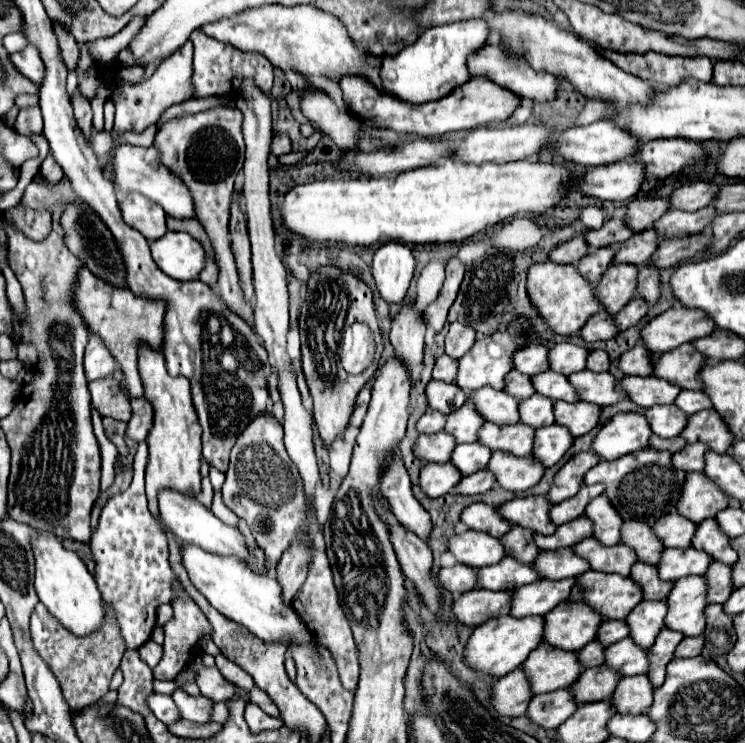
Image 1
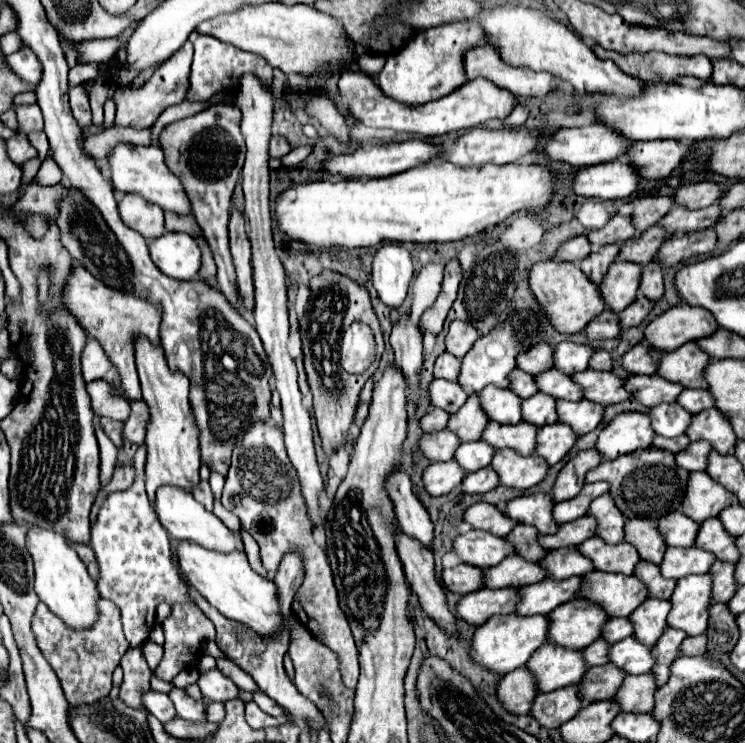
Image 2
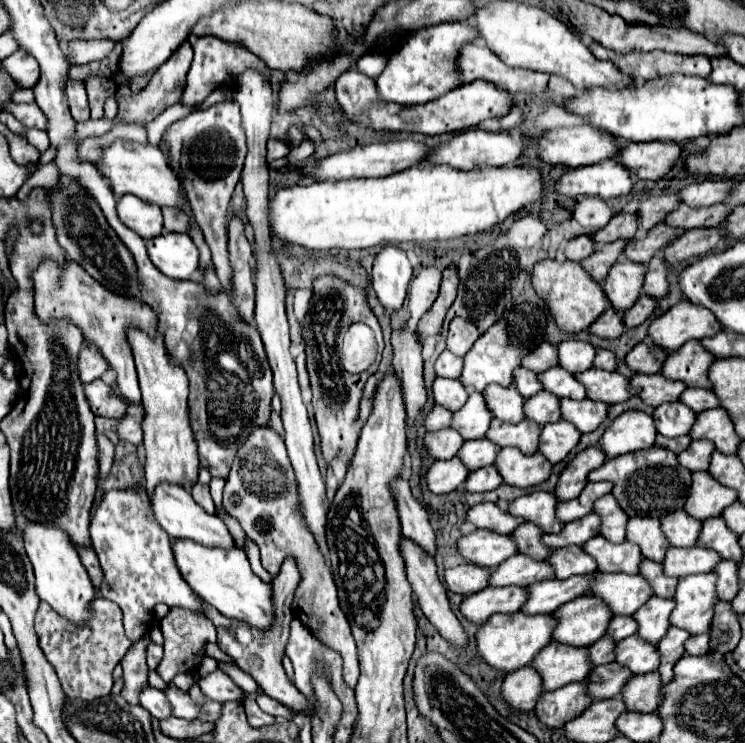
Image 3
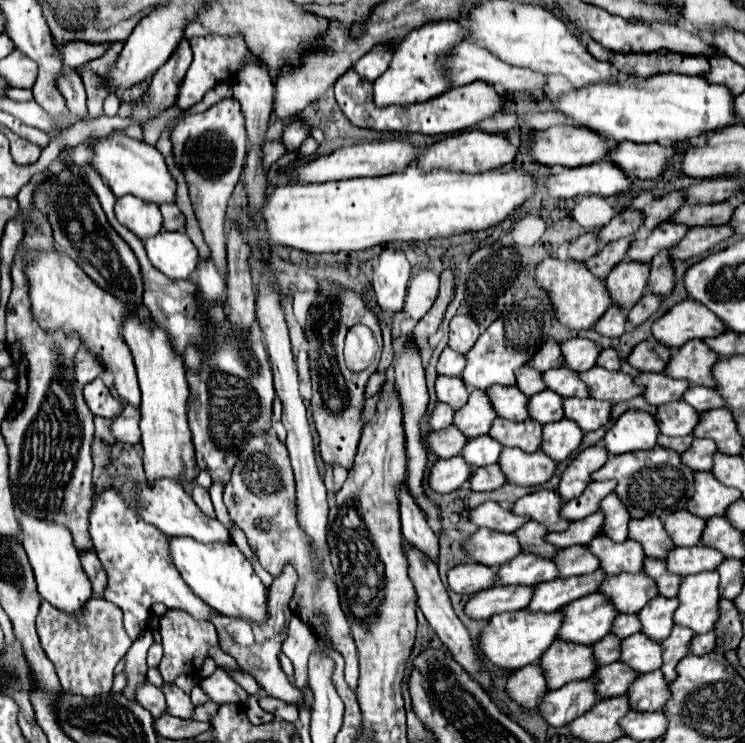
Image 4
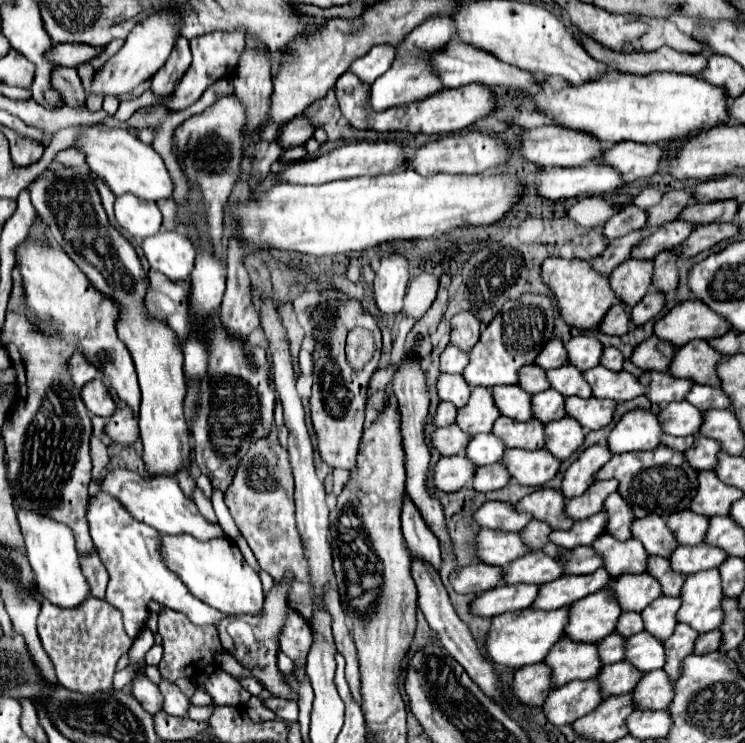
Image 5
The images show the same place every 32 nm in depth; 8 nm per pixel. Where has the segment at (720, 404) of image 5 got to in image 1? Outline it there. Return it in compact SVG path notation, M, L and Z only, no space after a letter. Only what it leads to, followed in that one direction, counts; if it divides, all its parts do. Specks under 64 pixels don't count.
M682 390L682 392L676 396L674 404L676 404L684 414L688 414L688 416L692 416L692 414L696 414L696 412L700 412L700 410L712 408L712 402L708 400L708 396L706 396L702 390L698 390L698 392L694 392L694 390Z

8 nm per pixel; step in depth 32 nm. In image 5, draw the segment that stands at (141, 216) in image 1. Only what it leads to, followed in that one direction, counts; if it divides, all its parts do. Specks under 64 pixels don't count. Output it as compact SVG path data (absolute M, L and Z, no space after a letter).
M124 194L116 198L114 212L116 212L118 224L124 230L128 230L134 238L140 238L140 240L154 236L162 224L162 214L158 206L154 202L140 200L132 194Z

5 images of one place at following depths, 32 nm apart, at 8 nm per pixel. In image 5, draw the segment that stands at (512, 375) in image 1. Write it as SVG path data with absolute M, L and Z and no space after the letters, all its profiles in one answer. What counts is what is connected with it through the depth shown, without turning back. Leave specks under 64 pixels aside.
M534 364L520 368L518 382L520 382L520 388L524 388L528 394L538 394L538 392L550 388L550 384L546 380L546 372Z

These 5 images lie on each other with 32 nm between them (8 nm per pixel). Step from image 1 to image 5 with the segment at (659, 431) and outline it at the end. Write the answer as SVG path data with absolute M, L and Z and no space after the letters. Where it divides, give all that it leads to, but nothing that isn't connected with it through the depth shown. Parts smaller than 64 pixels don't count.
M686 400L666 404L658 412L658 418L660 418L664 434L672 434L672 436L696 434L702 424L702 414Z

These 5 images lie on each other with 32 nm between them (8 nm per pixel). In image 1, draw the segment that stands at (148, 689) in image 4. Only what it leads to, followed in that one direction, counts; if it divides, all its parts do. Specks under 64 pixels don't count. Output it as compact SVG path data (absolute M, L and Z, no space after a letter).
M164 694L150 696L150 698L148 698L148 706L152 708L154 716L156 716L158 720L162 720L166 726L168 726L168 724L174 724L176 720L182 718L180 712L178 712L178 708L176 708L176 704L174 704L174 700L172 700L170 696L164 696Z

